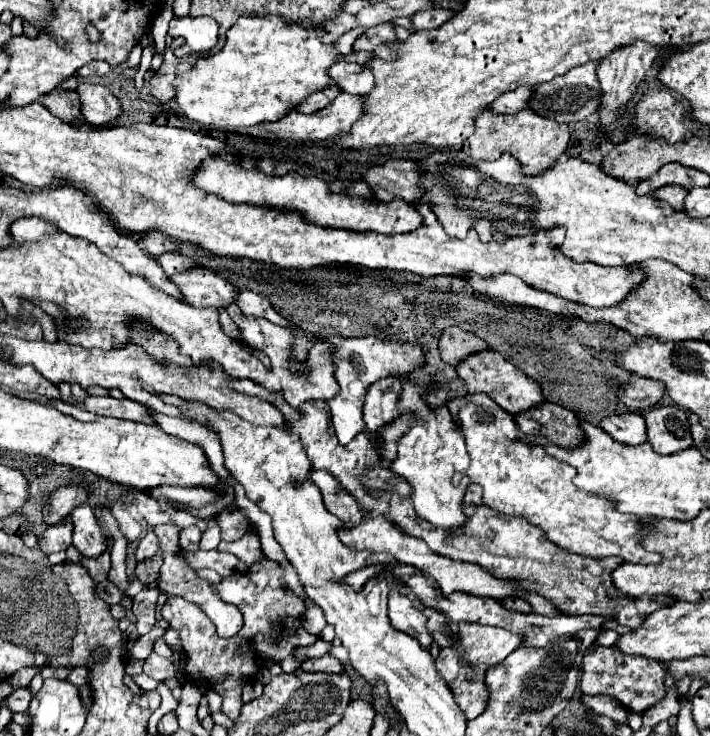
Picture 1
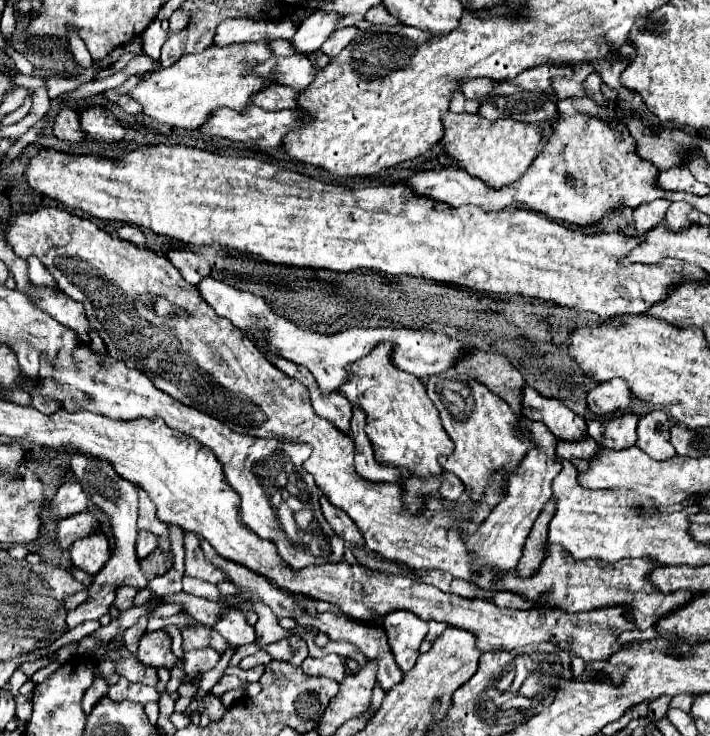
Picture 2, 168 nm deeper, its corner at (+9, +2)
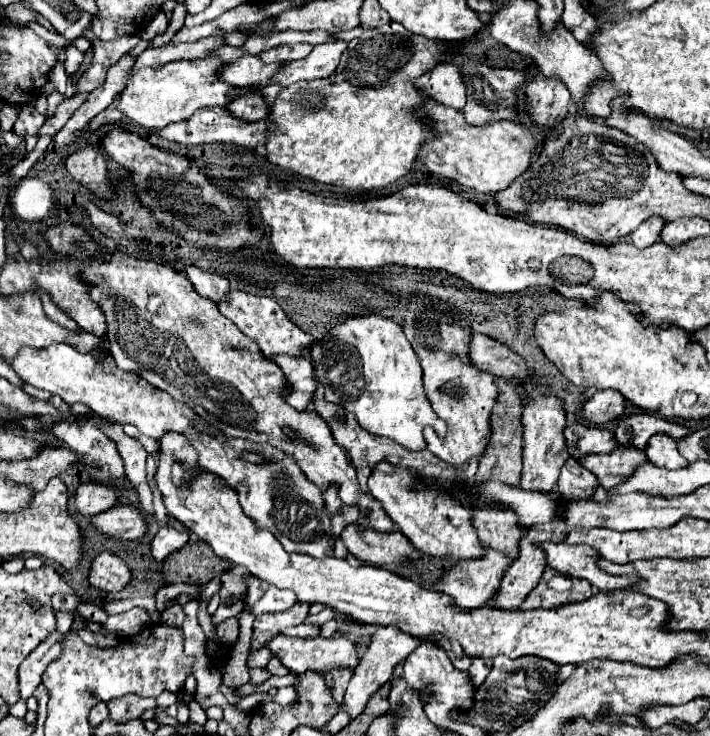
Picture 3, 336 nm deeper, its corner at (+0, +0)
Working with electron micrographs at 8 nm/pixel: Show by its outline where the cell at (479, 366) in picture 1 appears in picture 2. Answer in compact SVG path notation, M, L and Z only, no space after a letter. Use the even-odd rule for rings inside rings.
M525 386L523 390L523 418L543 422L557 440L577 442L587 434L587 426L581 416L573 414L555 398L543 398L531 386Z

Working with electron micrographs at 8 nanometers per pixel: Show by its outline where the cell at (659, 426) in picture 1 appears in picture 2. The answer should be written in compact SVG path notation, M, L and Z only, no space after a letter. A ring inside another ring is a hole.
M655 410L647 416L641 416L637 426L637 446L649 454L653 460L669 460L675 456L675 448L669 442L671 422L665 412Z

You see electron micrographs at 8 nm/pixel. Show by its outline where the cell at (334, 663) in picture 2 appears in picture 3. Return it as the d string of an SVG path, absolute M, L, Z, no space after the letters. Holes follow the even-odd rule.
M330 670L330 674L326 674L326 682L334 690L332 696L338 704L344 702L344 692L350 682L350 674L352 674L352 670Z

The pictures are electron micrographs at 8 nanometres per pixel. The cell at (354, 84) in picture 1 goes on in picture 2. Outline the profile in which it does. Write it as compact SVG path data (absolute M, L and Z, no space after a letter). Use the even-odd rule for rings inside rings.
M293 54L289 58L271 56L265 62L257 64L257 68L253 68L251 72L255 76L265 76L267 80L289 86L293 90L303 90L307 84L313 82L317 68L309 62L307 56Z

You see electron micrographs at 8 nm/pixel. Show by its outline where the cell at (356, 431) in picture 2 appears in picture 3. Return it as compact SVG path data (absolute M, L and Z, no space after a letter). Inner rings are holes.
M378 462L368 478L368 490L382 502L388 516L394 518L398 530L406 534L406 538L418 550L432 556L450 554L458 560L480 558L484 550L472 526L470 510L458 506L458 502L454 502L454 494L446 494L446 490L414 490L414 486L410 486L414 478L418 478L418 474L410 468L394 466L390 462Z

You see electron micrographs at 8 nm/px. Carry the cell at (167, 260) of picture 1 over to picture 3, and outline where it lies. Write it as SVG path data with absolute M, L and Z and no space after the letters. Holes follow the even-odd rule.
M186 266L186 276L190 278L190 282L198 290L198 294L202 294L214 302L224 300L230 290L228 280L224 276L218 276L214 272L204 272L198 266Z

